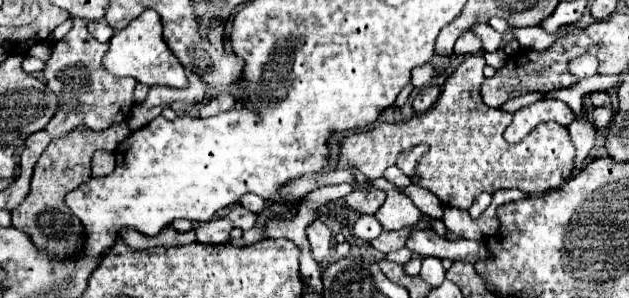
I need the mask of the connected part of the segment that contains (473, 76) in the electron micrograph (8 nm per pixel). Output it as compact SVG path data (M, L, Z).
M466 56L458 70L446 80L444 92L434 108L410 118L408 122L384 122L370 132L348 136L342 142L338 170L350 170L350 166L356 166L370 180L374 180L380 178L388 166L396 164L400 152L416 144L430 144L430 150L418 162L416 176L420 178L420 186L436 194L444 206L466 210L480 192L492 194L500 188L516 188L526 194L544 194L558 188L574 168L576 148L570 140L568 128L556 122L538 124L538 128L526 140L508 144L502 134L508 126L508 120L512 120L512 114L498 108L486 108L486 104L482 104L482 68L482 56Z

